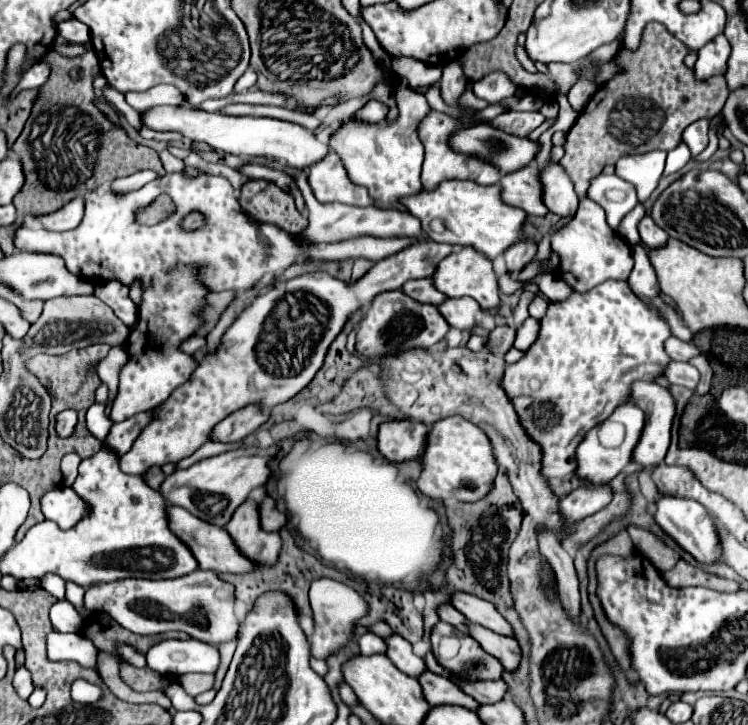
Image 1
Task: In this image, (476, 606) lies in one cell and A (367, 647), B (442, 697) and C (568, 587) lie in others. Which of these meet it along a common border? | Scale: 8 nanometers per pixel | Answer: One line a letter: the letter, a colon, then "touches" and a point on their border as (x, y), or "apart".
A: apart
B: apart
C: apart

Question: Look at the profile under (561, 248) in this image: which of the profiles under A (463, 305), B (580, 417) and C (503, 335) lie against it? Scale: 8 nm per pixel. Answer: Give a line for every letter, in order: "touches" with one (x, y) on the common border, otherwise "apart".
A: apart
B: touches (599, 283)
C: apart

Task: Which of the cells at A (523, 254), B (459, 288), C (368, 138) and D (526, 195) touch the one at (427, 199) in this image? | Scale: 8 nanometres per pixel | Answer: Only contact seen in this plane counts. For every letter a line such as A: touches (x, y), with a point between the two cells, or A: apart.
A: touches (513, 244)
B: touches (477, 250)
C: touches (407, 197)
D: touches (509, 203)

